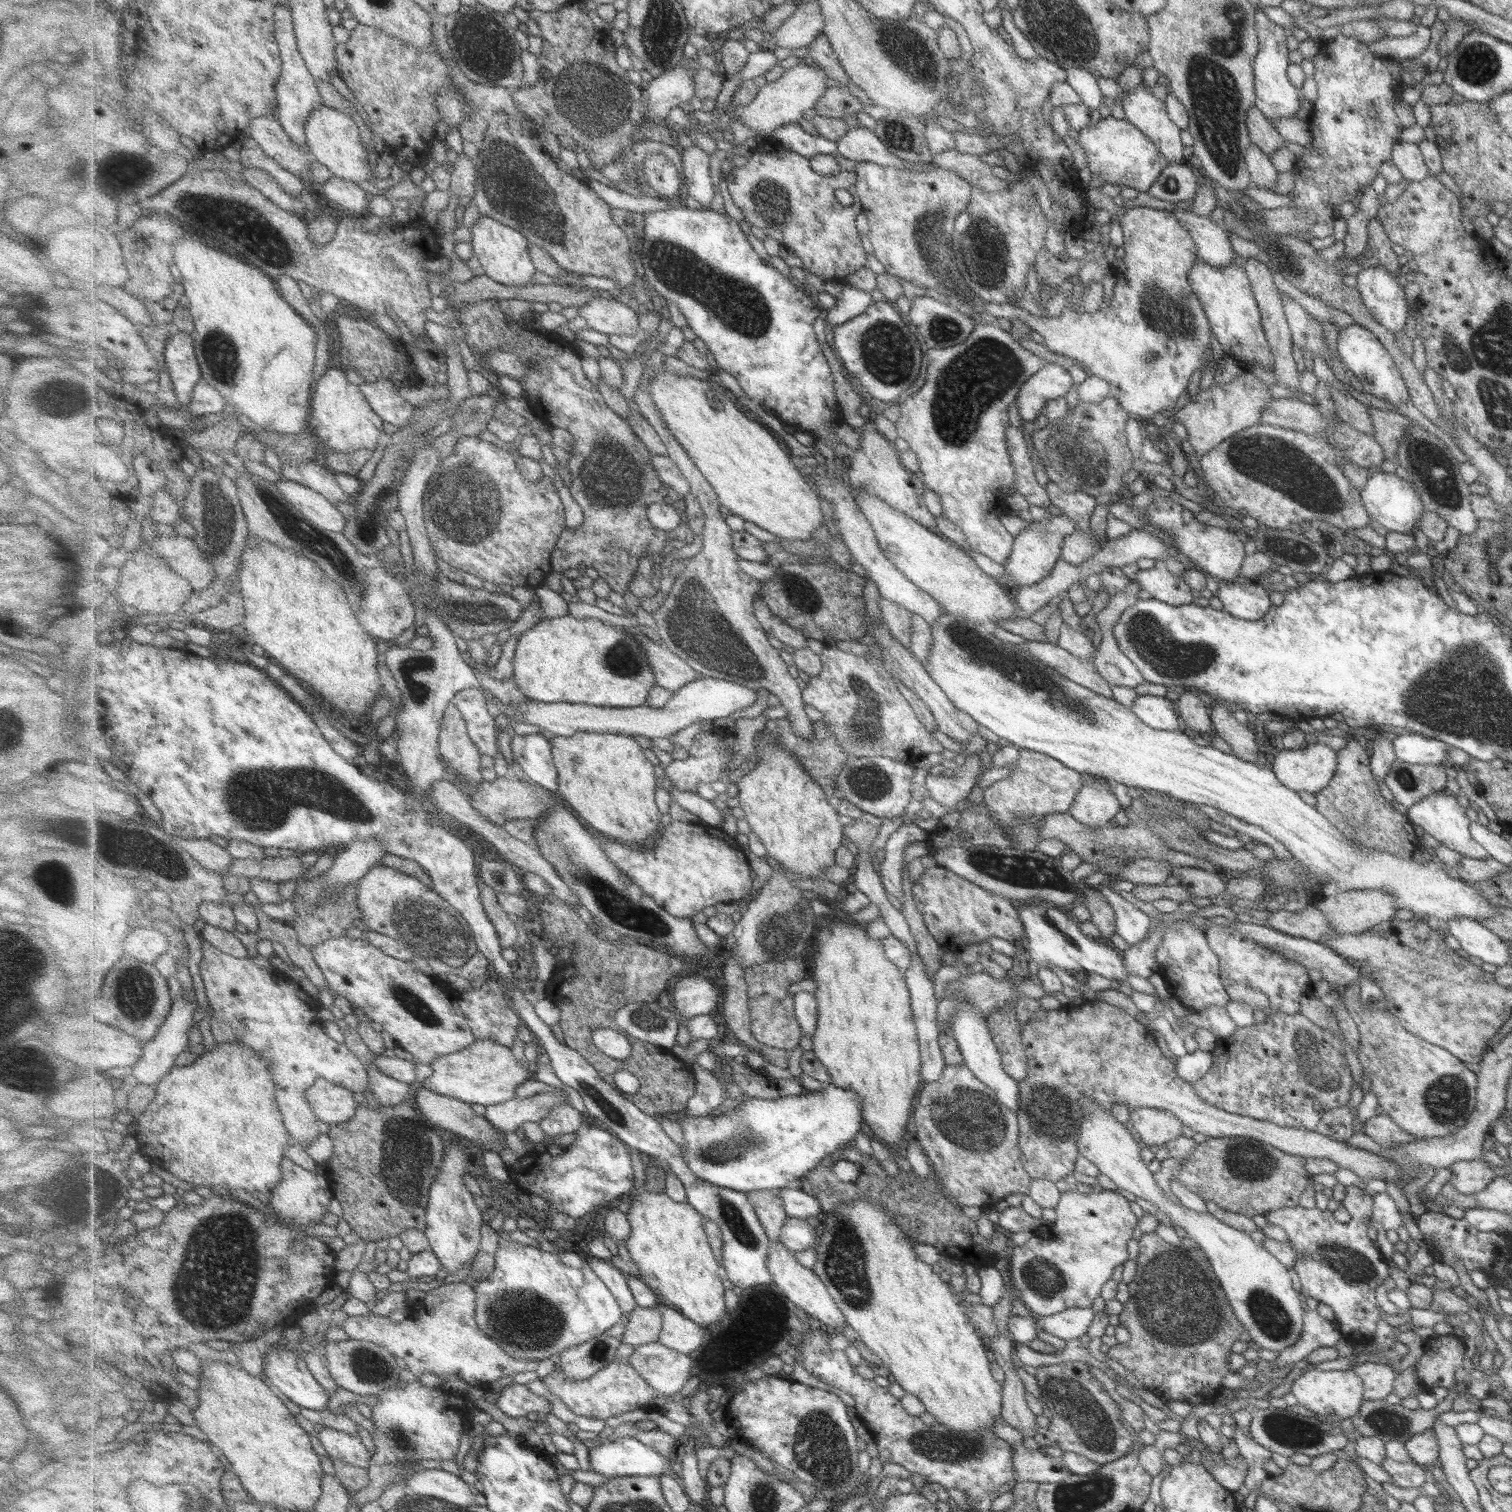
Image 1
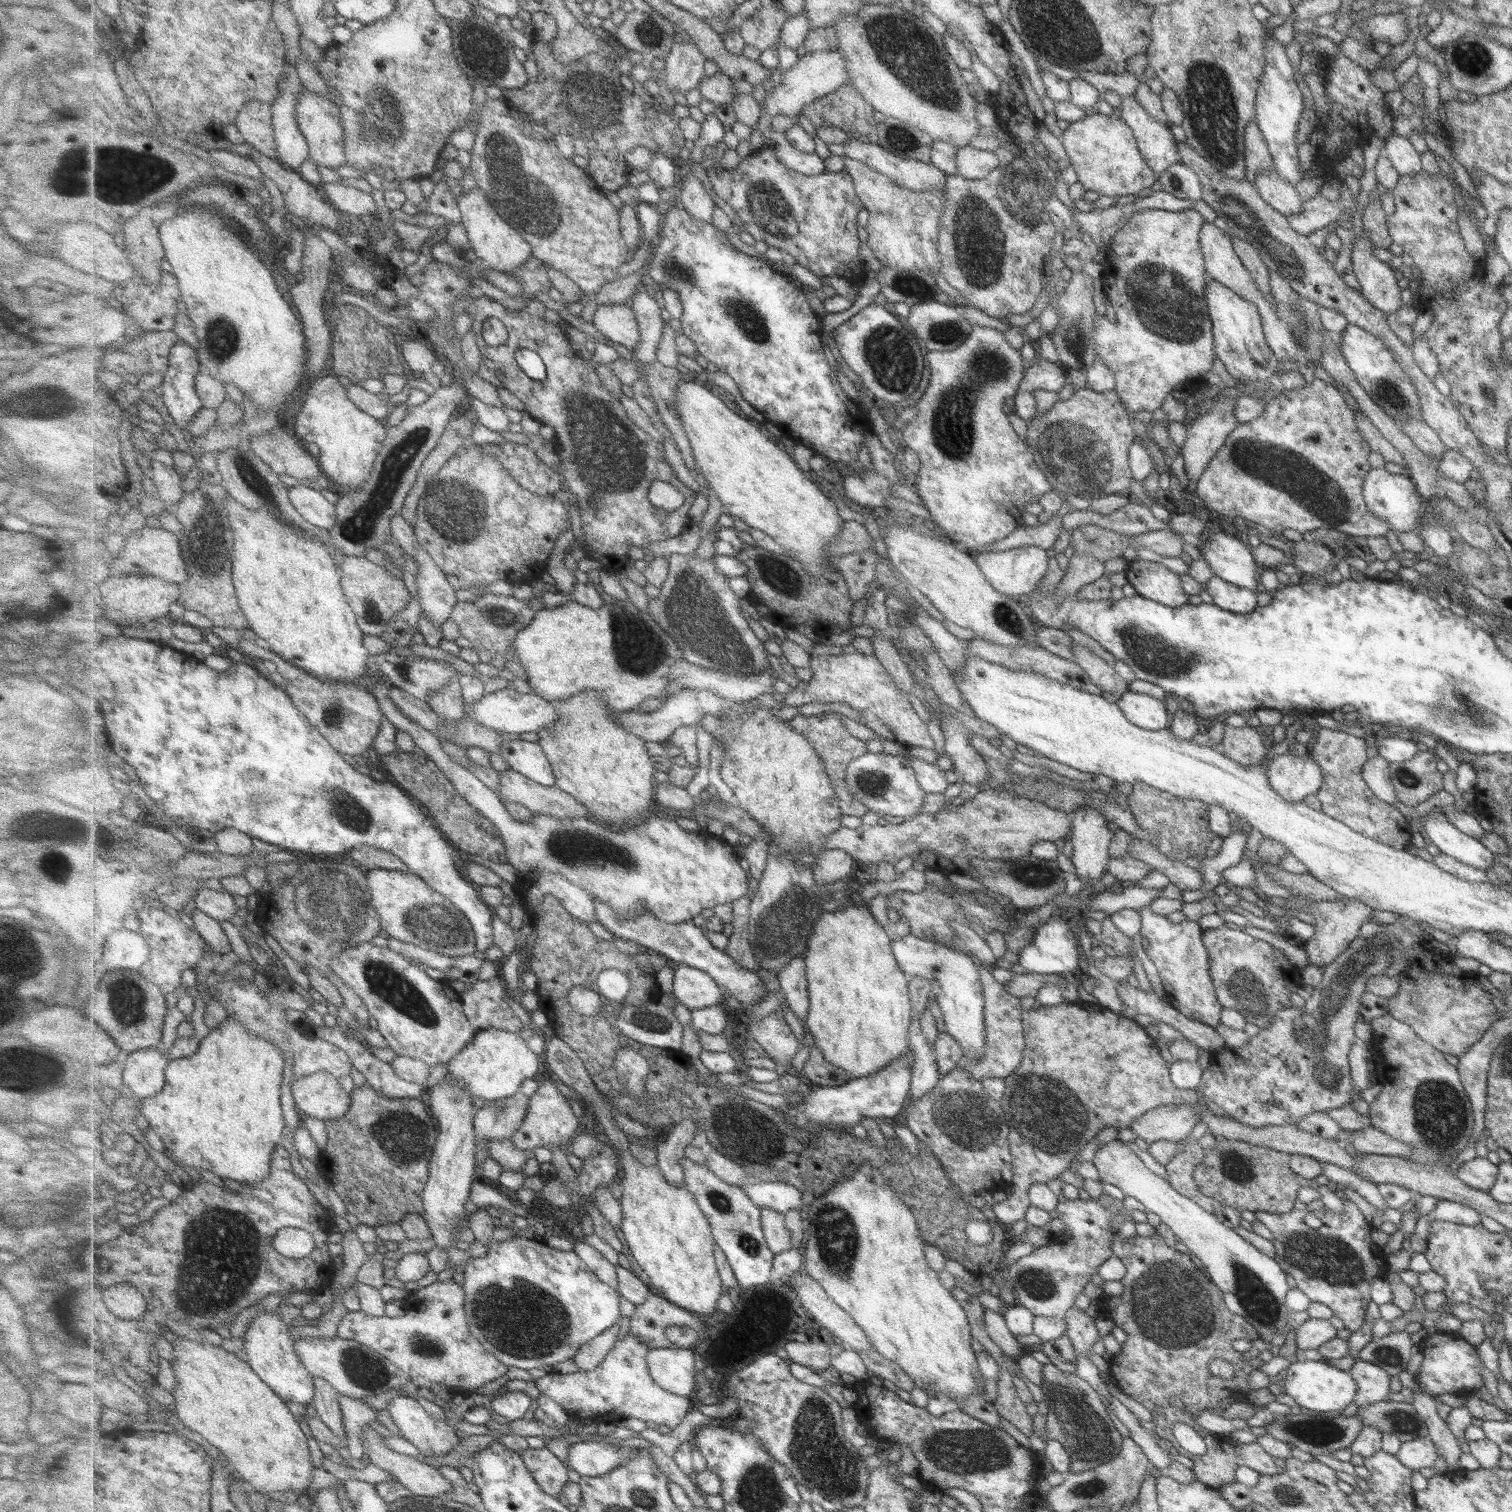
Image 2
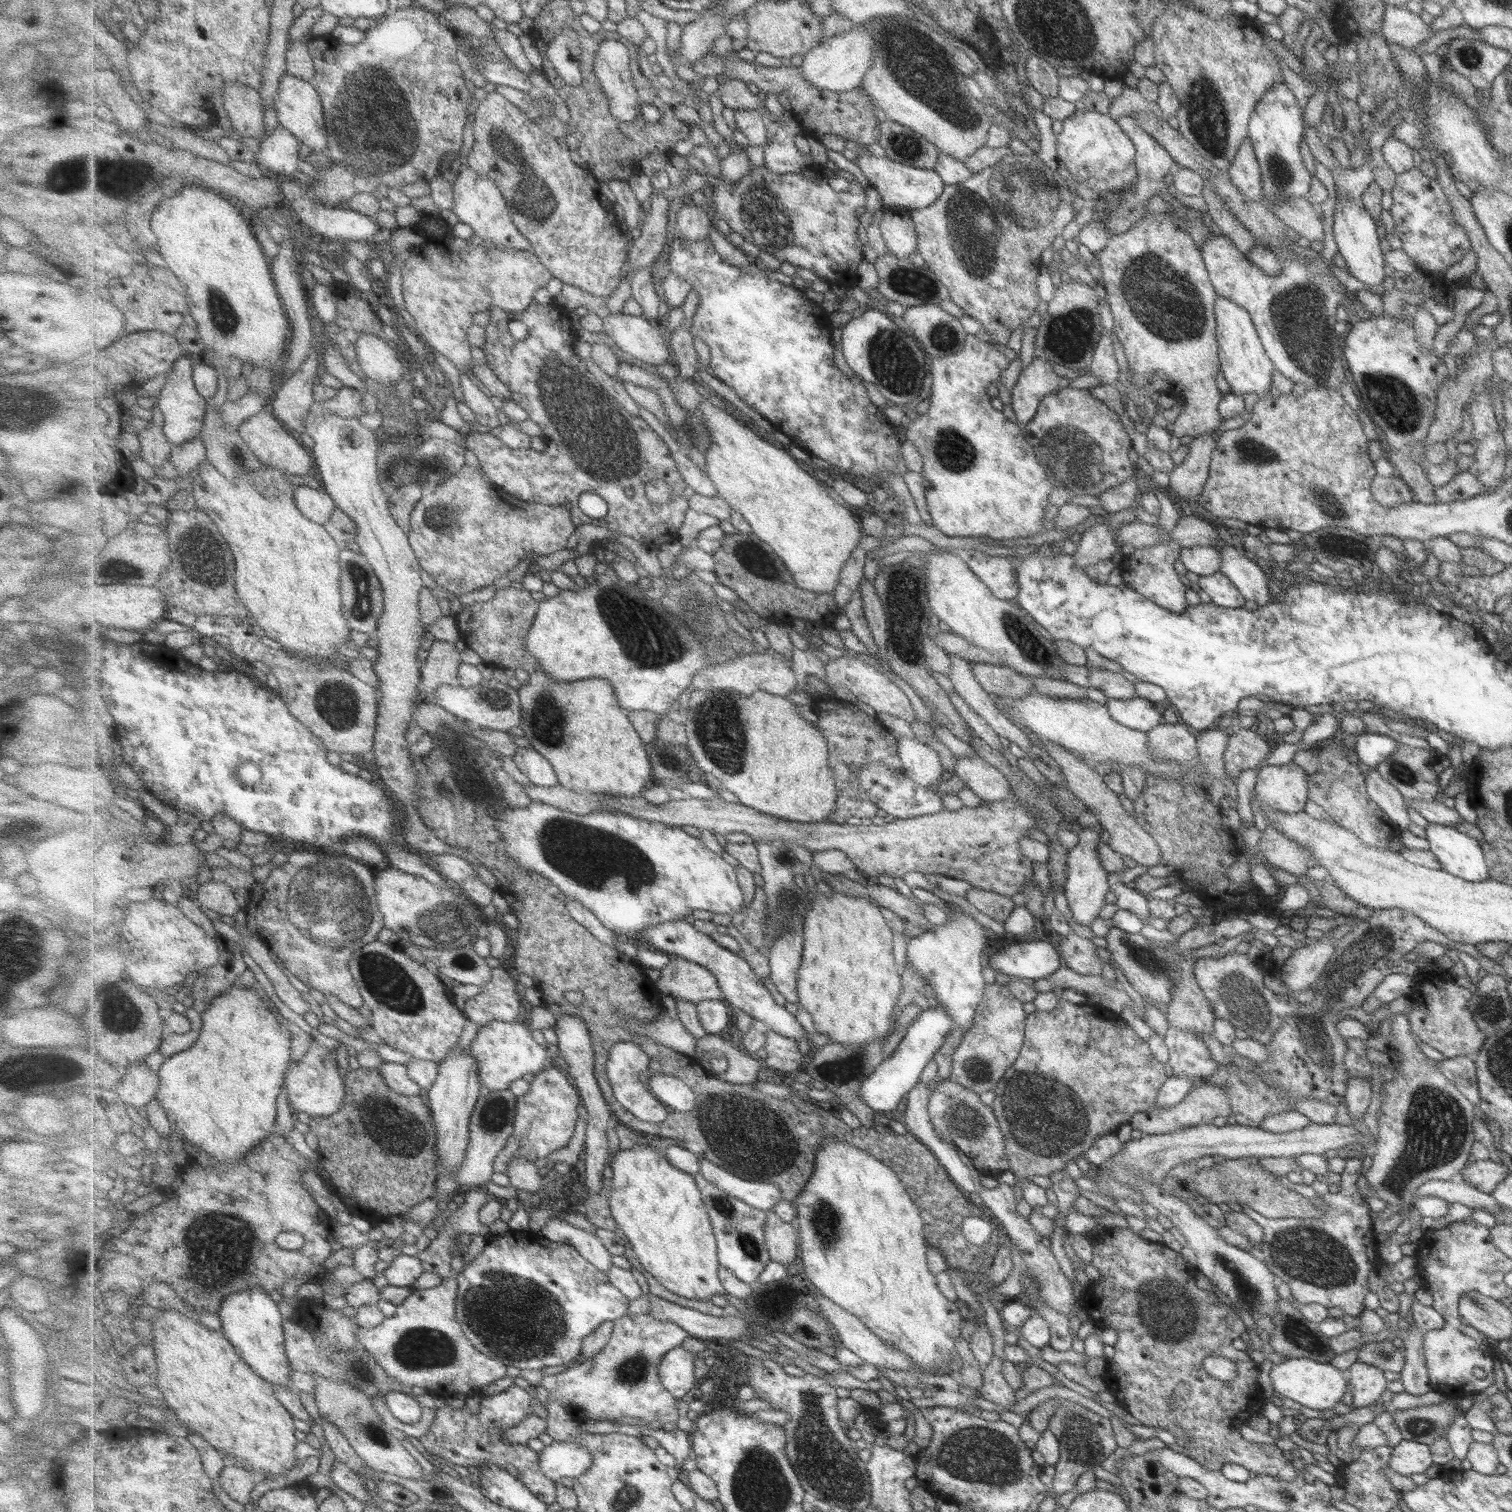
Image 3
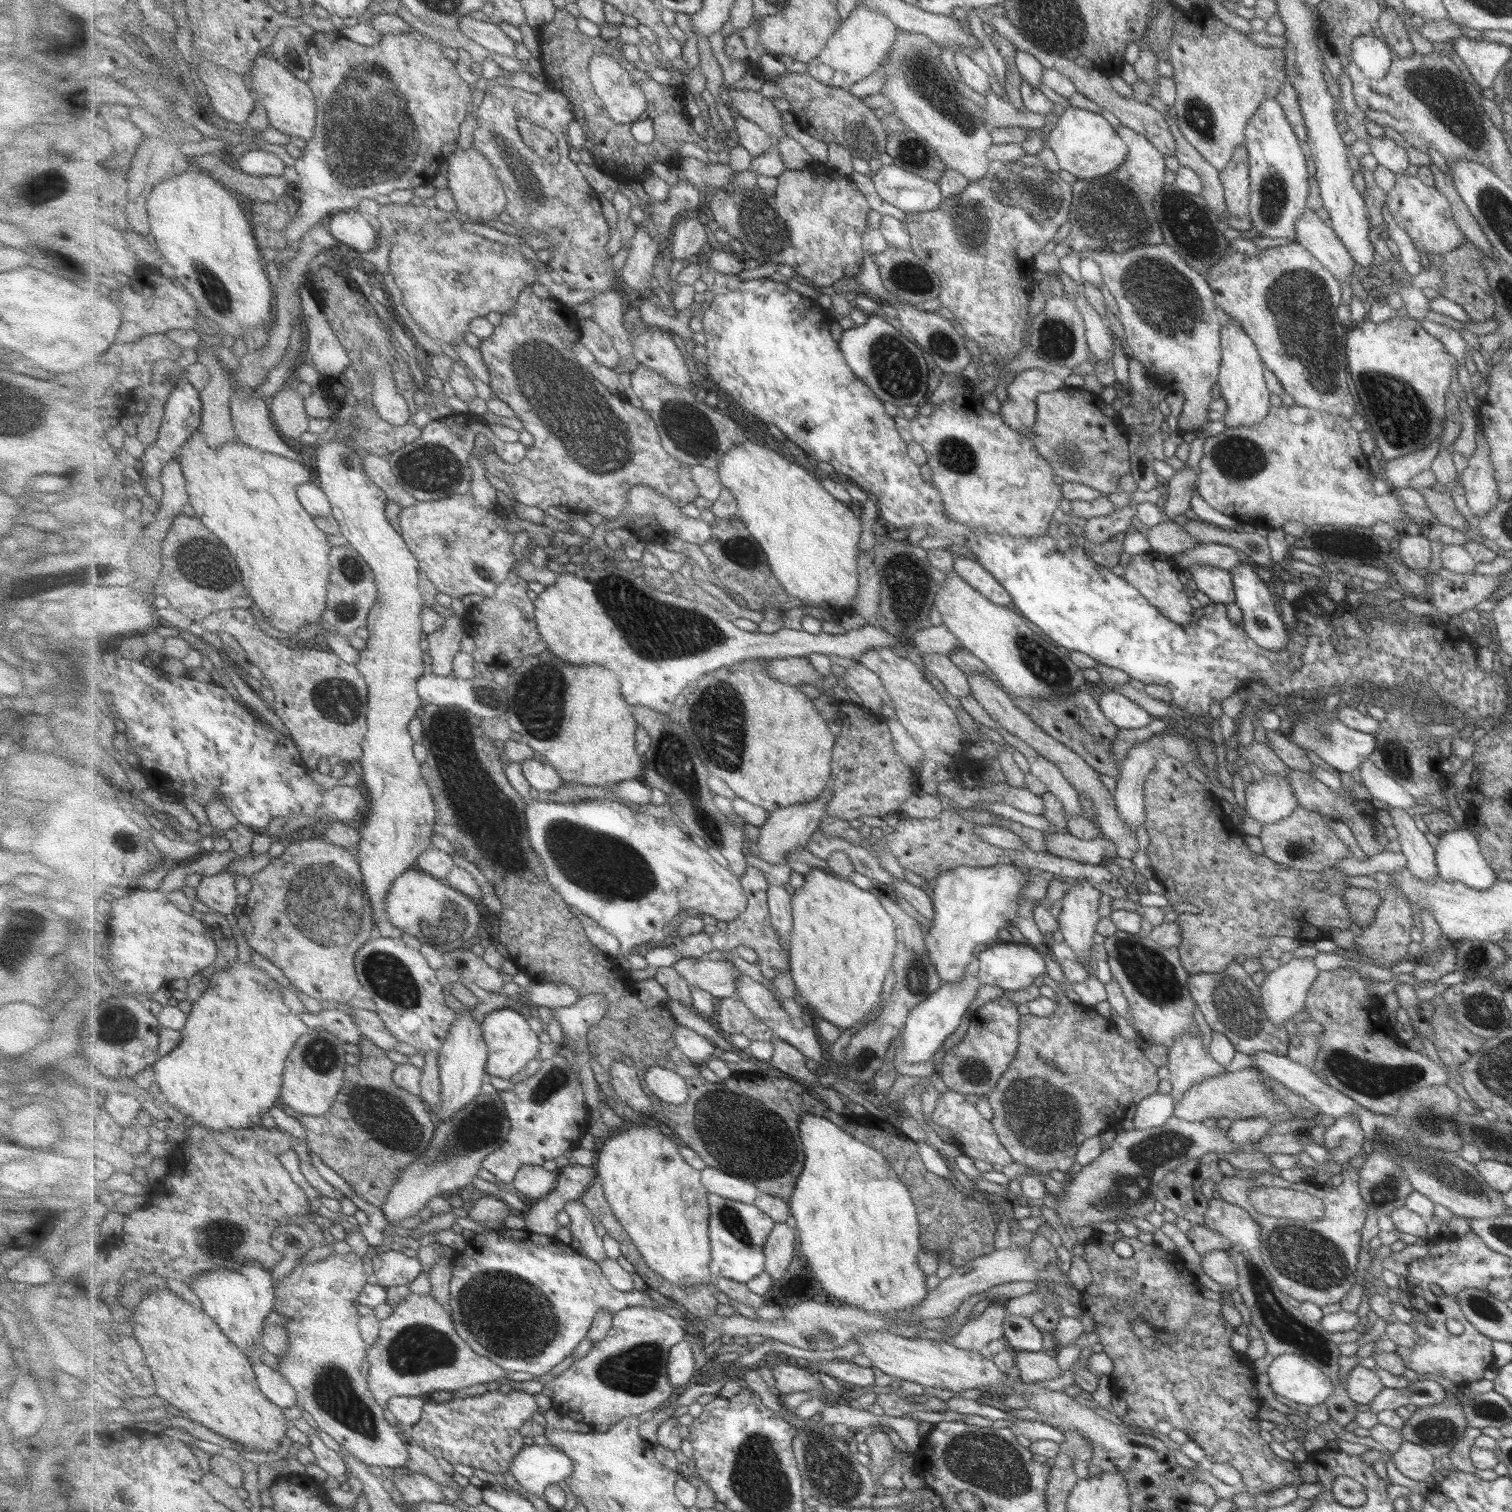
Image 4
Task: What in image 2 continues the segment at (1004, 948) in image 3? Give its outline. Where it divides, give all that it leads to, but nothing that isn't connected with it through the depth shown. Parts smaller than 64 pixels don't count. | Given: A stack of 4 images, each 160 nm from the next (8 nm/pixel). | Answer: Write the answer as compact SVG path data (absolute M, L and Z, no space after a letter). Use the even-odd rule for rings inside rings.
M1049 917L1043 924L1033 929L1031 942L1024 946L1017 956L1017 964L1025 969L1027 973L1038 975L1072 975L1077 974L1082 968L1078 939L1073 937L1064 917Z

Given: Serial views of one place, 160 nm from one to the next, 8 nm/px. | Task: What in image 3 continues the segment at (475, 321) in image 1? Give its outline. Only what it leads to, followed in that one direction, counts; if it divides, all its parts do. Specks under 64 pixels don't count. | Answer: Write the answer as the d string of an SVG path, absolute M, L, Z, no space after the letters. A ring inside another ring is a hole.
M535 300L528 306L528 309L523 312L512 313L499 307L491 307L487 313L490 316L490 320L485 326L485 330L487 330L486 342L482 347L487 363L502 382L511 389L511 392L513 393L513 402L520 405L527 412L530 420L541 427L541 430L543 430L543 435L541 437L547 445L544 451L537 451L531 448L513 449L510 446L507 446L504 442L501 442L497 436L492 436L488 432L469 432L467 436L465 436L466 448L472 450L478 456L481 470L486 475L489 482L495 484L497 488L505 490L505 493L530 503L555 506L567 504L567 502L569 502L572 505L572 516L577 525L589 523L594 524L595 526L607 527L614 534L630 536L639 542L654 547L658 547L660 544L665 544L665 542L677 542L679 540L679 528L683 526L685 514L687 514L687 510L690 508L689 499L691 499L693 495L696 495L696 493L685 483L684 476L681 476L680 469L677 468L676 460L672 457L672 452L668 449L665 442L662 441L659 434L657 434L657 432L649 426L649 423L646 420L643 420L639 415L631 414L628 410L625 410L622 407L622 404L618 400L615 400L615 398L602 387L598 378L588 369L586 361L579 359L579 356L575 354L575 350L573 350L573 344L575 344L575 340L573 340L573 332L575 330L574 328L571 328L571 322L569 322L567 314L565 314L563 310L559 310L559 306L557 308L555 308L555 306L541 306L541 304L537 303ZM511 320L520 320L528 327L529 333L525 339L515 340L515 338L509 334L509 322L511 322ZM655 480L663 480L665 484L669 484L669 486L673 488L675 496L669 504L655 504L647 498L647 484L649 484L649 482L655 482ZM585 492L591 492L605 498L610 508L607 516L593 519L586 514L583 514L583 511L580 511L579 499L581 494L585 494Z

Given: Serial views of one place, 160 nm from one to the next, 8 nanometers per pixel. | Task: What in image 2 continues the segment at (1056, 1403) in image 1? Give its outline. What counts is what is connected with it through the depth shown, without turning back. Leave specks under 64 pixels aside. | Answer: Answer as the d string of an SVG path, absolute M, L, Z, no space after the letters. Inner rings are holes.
M1051 1363L1042 1365L1042 1399L1048 1413L1044 1416L1044 1438L1056 1441L1069 1454L1069 1473L1095 1468L1118 1454L1122 1437L1113 1427L1100 1396L1075 1373L1061 1372ZM1000 1368L997 1381L997 1398L991 1404L1000 1418L1010 1422L1025 1436L1033 1436L1032 1420L1026 1413L1024 1404L1017 1398L1017 1392L1012 1383L1013 1377L1006 1370Z

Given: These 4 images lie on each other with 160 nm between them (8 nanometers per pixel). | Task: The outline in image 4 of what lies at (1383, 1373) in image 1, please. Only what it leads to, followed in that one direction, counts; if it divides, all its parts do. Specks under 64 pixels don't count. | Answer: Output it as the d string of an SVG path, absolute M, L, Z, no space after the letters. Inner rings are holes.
M1356 1365L1348 1374L1344 1389L1354 1404L1368 1404L1384 1387L1374 1370Z

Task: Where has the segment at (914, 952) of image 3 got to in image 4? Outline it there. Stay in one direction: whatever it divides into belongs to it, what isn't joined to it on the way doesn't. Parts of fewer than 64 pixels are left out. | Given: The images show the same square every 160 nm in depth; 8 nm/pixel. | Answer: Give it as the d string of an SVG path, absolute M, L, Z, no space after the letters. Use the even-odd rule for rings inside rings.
M996 864L989 868L960 866L941 872L930 883L935 918L924 939L942 984L962 980L971 960L997 943L997 930L1006 928L1008 922L1016 926L1017 910L1022 902L1017 899L1017 893L1029 877L1029 873L1009 864Z

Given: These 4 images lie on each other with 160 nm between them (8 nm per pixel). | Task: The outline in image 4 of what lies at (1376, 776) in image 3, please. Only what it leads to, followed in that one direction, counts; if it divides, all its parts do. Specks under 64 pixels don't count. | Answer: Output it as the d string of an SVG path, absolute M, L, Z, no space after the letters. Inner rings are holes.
M1387 806L1387 814L1397 832L1399 851L1406 860L1405 869L1420 881L1430 881L1436 876L1434 848L1415 827L1412 817L1405 811Z

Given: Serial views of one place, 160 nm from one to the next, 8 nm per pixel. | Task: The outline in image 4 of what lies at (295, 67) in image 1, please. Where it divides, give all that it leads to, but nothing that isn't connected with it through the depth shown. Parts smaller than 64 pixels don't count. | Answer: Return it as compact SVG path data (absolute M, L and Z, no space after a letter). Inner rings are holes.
M261 149L246 152L237 161L239 170L253 176L284 176L288 167L279 156Z

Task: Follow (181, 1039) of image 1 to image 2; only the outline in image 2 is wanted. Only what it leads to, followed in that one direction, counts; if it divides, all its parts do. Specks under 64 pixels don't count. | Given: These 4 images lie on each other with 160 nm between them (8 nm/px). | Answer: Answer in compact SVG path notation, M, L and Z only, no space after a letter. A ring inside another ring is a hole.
M155 1047L127 1054L123 1086L127 1093L138 1099L159 1094L167 1082L166 1072L171 1061L169 1052Z

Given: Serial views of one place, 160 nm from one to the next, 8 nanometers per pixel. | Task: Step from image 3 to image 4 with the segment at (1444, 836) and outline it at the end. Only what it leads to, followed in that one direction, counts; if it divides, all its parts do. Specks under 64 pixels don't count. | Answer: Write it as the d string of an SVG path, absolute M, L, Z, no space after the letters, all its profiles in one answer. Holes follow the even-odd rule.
M1466 829L1443 832L1434 848L1436 876L1475 890L1488 889L1495 875L1479 852L1478 842Z

